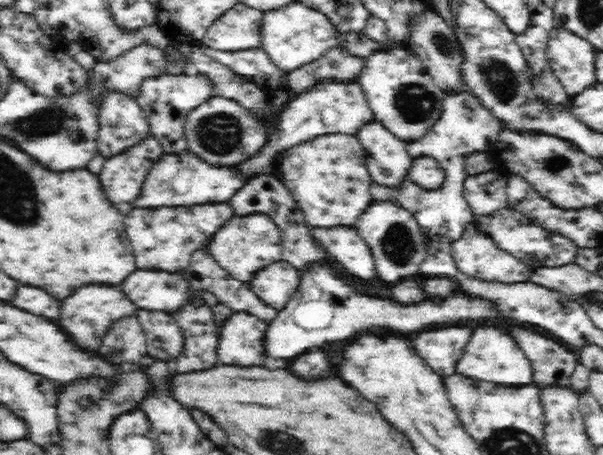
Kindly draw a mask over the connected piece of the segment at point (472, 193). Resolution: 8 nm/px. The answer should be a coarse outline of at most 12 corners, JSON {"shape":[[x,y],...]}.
{"shape":[[505,172],[466,178],[472,213],[509,208]]}

